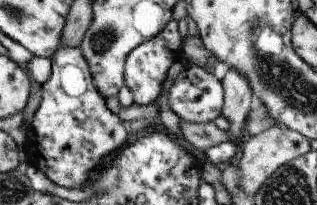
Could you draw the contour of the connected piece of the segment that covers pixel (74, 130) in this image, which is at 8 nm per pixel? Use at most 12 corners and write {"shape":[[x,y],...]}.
{"shape":[[80,47],[58,49],[24,143],[81,188],[128,129]]}

